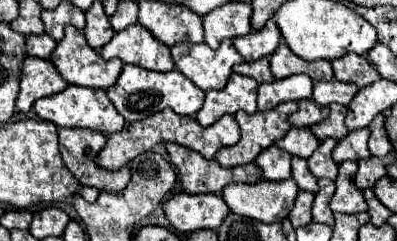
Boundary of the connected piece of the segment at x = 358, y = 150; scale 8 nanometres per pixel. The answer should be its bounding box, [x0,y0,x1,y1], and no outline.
[332,129,370,163]

